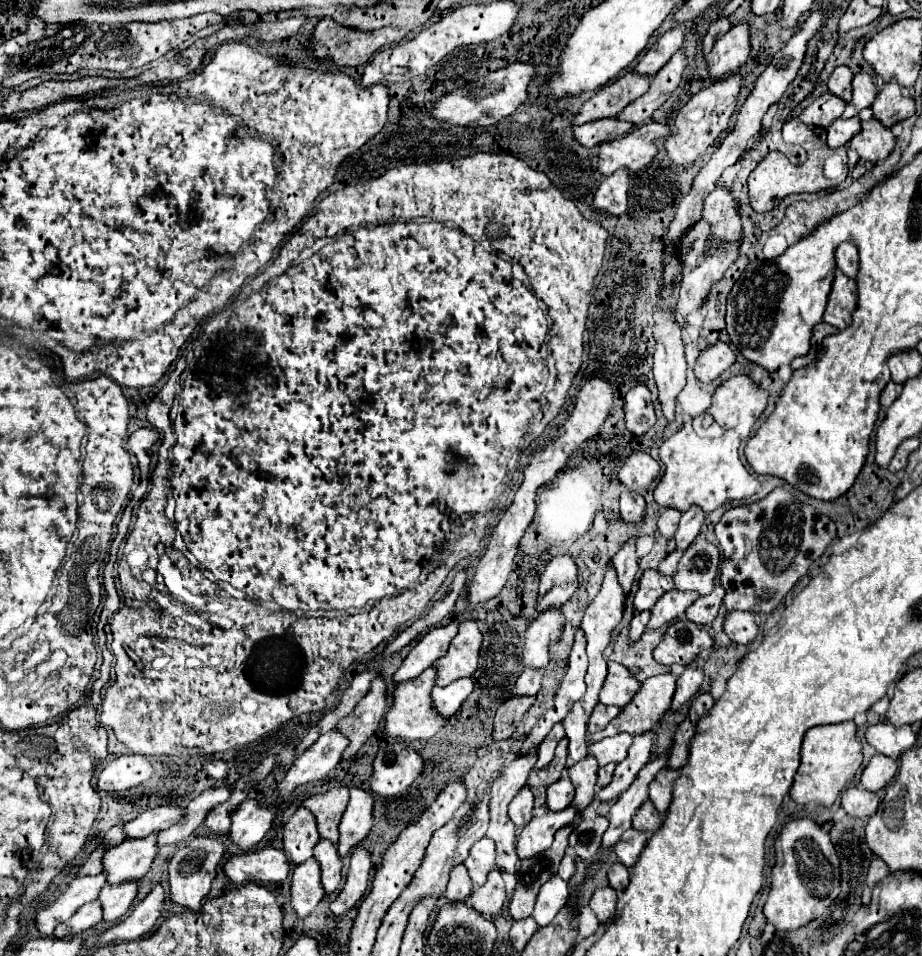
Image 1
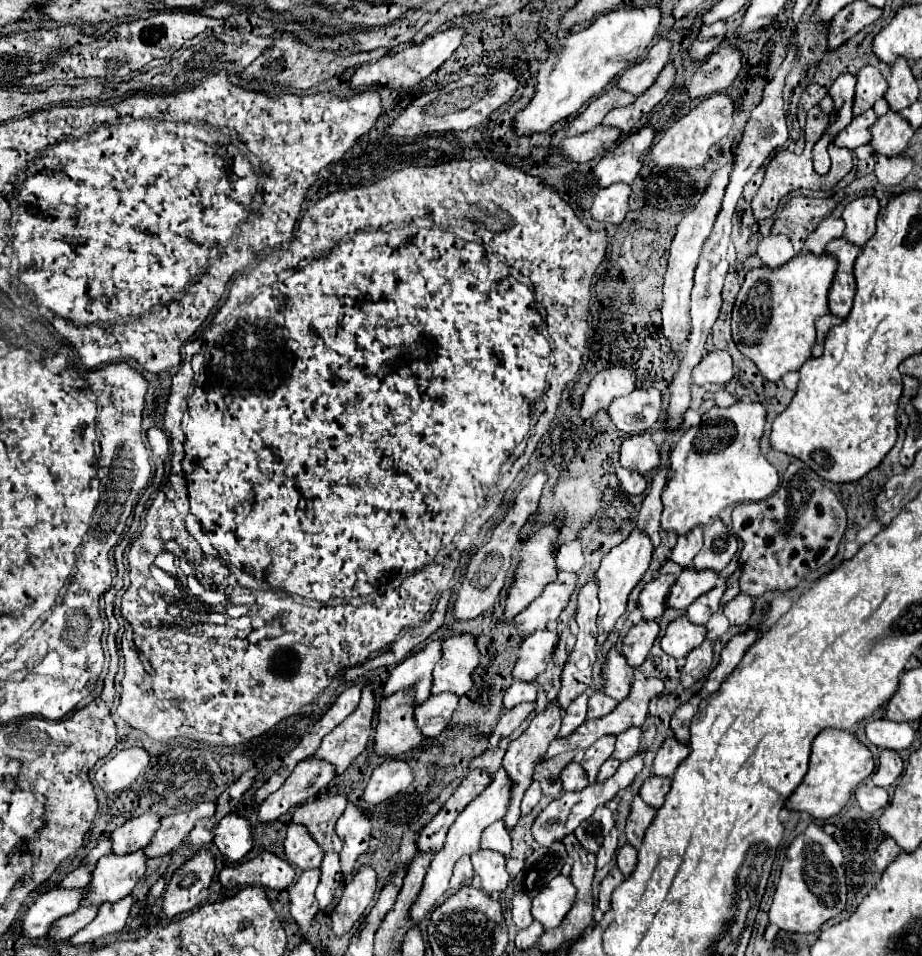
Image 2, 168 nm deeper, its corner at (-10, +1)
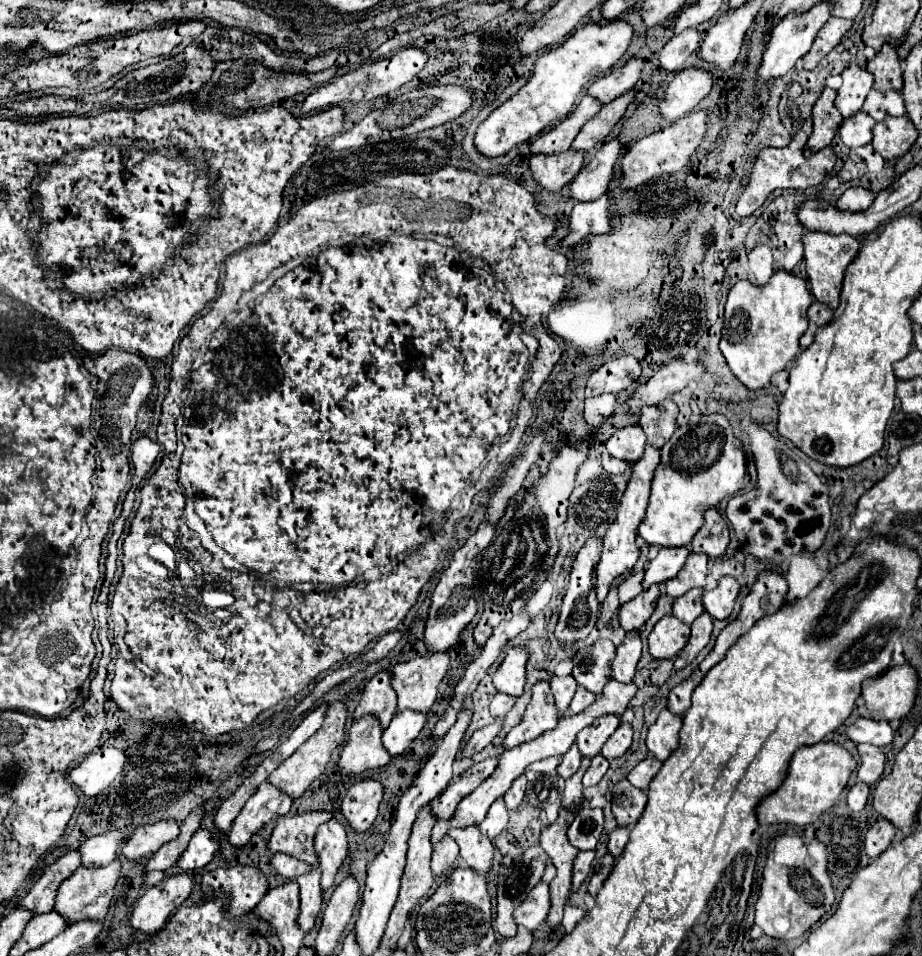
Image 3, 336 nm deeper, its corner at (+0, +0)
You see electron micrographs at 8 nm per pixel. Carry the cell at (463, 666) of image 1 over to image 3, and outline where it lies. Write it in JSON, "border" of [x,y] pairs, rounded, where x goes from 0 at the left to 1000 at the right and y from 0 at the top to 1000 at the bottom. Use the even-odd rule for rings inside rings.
{"border":[[[473,682],[473,686],[453,686],[425,697],[425,718],[432,726],[432,745],[440,741],[464,745],[473,732],[475,715],[486,703],[486,695],[486,682]]]}

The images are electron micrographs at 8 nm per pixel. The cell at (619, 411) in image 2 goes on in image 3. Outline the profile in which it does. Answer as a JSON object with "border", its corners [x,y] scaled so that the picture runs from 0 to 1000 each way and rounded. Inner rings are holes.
{"border":[[[653,412],[646,416],[636,416],[633,421],[633,439],[649,448],[651,444],[655,444],[659,437],[664,437],[668,433],[668,423],[670,423],[670,414],[666,412]]]}

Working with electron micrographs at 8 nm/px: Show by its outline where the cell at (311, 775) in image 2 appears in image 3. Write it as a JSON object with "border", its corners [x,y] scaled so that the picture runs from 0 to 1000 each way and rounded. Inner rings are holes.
{"border":[[[284,818],[280,828],[267,839],[262,849],[256,854],[249,866],[249,881],[254,885],[265,885],[273,872],[278,872],[289,860],[312,851],[317,845],[319,835],[308,833],[308,828],[302,828],[302,824],[295,824],[295,820]]]}

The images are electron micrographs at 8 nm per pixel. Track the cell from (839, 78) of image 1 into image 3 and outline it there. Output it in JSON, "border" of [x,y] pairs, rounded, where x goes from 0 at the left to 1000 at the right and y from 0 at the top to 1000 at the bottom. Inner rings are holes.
{"border":[[[894,92],[894,96],[889,98],[889,103],[885,105],[885,109],[881,113],[883,138],[876,144],[876,149],[874,149],[872,163],[881,163],[887,157],[892,157],[894,153],[902,151],[902,144],[907,142],[907,136],[909,136],[909,132],[913,128],[911,117],[907,117],[905,103],[907,103],[907,94]]]}

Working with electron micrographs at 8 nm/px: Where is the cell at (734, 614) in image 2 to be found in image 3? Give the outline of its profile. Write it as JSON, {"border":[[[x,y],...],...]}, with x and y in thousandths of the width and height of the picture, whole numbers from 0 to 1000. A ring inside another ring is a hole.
{"border":[[[787,603],[779,609],[779,613],[770,619],[764,621],[761,630],[764,630],[764,636],[768,638],[768,642],[777,649],[787,649],[792,642],[794,642],[794,636],[796,636],[796,628],[803,619],[803,613],[796,605]]]}

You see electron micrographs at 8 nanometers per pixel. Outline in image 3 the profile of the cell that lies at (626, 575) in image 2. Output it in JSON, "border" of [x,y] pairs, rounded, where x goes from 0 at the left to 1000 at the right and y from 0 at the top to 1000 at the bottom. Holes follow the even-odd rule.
{"border":[[[701,467],[698,477],[685,487],[685,500],[681,504],[681,510],[677,515],[677,521],[672,523],[672,531],[670,531],[670,540],[668,546],[659,552],[657,561],[653,563],[653,582],[651,588],[646,592],[646,626],[649,632],[653,632],[659,623],[662,613],[666,611],[666,607],[679,598],[683,598],[694,582],[694,573],[690,571],[690,552],[694,550],[694,544],[698,544],[698,536],[703,531],[703,519],[705,519],[705,504],[709,498],[709,492],[716,483],[716,473],[707,467]]]}

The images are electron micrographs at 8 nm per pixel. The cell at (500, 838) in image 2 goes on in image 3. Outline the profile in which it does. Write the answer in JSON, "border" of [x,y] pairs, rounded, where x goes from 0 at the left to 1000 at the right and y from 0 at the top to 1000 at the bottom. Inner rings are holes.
{"border":[[[540,835],[531,843],[525,860],[521,862],[521,870],[525,870],[525,874],[529,874],[531,879],[536,879],[549,866],[549,862],[551,862],[551,847],[547,843],[547,837]]]}

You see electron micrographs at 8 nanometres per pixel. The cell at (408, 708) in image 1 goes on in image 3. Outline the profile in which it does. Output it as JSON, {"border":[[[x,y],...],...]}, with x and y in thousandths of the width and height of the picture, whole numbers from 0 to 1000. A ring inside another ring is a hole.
{"border":[[[393,749],[390,753],[384,753],[377,766],[377,776],[369,789],[369,805],[373,810],[390,810],[419,801],[425,791],[421,791],[414,782],[414,766],[416,762],[412,762],[408,749]]]}

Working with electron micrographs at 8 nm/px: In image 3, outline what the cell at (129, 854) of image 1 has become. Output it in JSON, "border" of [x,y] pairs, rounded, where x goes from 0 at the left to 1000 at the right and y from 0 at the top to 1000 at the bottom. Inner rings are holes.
{"border":[[[121,900],[121,904],[117,906],[111,906],[111,908],[82,908],[82,912],[67,923],[67,927],[63,929],[63,937],[61,937],[61,946],[59,946],[59,952],[63,956],[67,956],[76,967],[85,964],[85,962],[113,962],[117,950],[119,950],[119,944],[121,944],[121,937],[124,937],[124,927],[130,918],[130,900]]]}

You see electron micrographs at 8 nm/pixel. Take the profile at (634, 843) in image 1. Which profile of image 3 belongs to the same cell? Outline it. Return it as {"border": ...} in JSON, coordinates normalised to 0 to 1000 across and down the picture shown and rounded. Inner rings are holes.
{"border":[[[675,816],[664,826],[664,849],[670,864],[688,864],[701,845],[701,831]]]}

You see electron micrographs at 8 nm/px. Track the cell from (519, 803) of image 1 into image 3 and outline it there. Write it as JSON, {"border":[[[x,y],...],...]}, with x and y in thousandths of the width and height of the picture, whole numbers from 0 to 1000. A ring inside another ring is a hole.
{"border":[[[566,810],[566,812],[562,812],[562,814],[557,816],[555,824],[553,824],[553,826],[551,826],[551,831],[547,833],[549,845],[551,845],[553,849],[555,849],[555,847],[560,847],[560,845],[566,841],[568,831],[570,831],[570,812]]]}

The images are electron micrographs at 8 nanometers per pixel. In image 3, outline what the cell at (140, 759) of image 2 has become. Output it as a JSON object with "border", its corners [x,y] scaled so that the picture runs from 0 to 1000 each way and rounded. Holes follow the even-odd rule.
{"border":[[[106,782],[78,805],[76,818],[80,818],[93,833],[106,833],[121,822],[124,814],[134,805],[134,801],[137,789],[132,785]]]}

